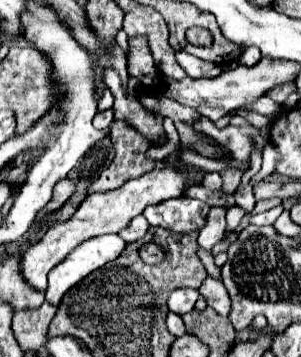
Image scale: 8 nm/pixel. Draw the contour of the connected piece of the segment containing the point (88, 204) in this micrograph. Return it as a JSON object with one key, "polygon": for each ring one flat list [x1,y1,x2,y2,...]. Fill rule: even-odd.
{"polygon":[[163,167,163,169,147,171,147,173,143,173,143,175,135,177,135,179,129,179,119,189,103,191,103,193,91,193,91,197,87,197,81,203,81,207,75,211,73,219,69,219,65,223,55,223,53,227,49,227,49,231,43,235,43,239,39,243,35,243,29,249,25,249,25,253,21,255,23,277,35,289,45,291,47,289,49,271,55,265,59,265,77,245,81,245,87,239,99,237,99,235,119,233,123,227,127,227,131,223,133,217,143,213,145,207,157,205,157,203,161,203,165,199,181,197,189,187,191,187,191,179,189,179,185,167]]}

